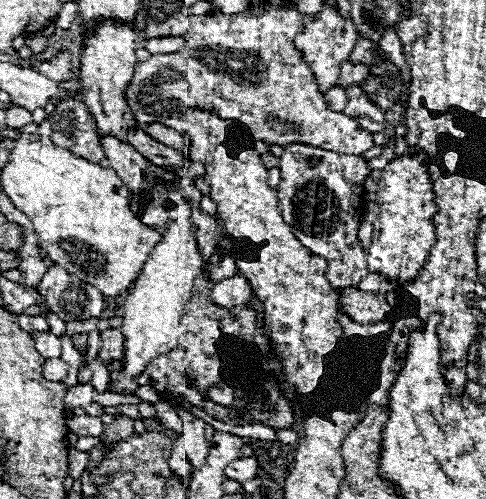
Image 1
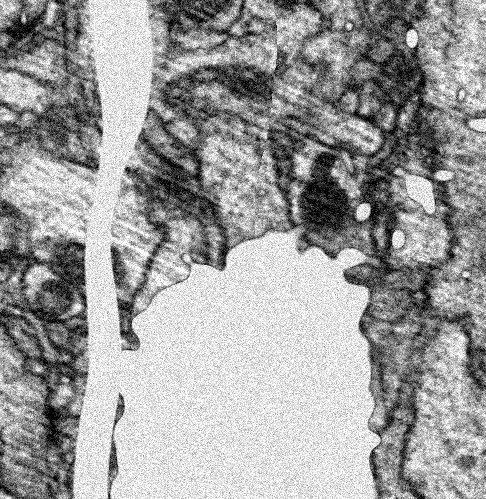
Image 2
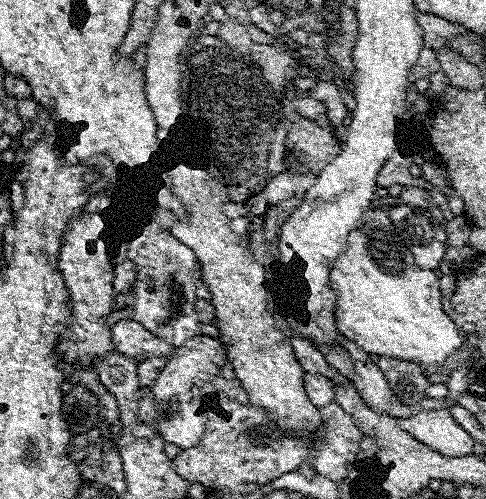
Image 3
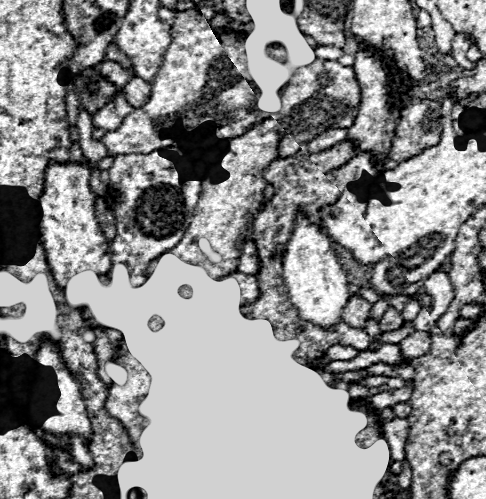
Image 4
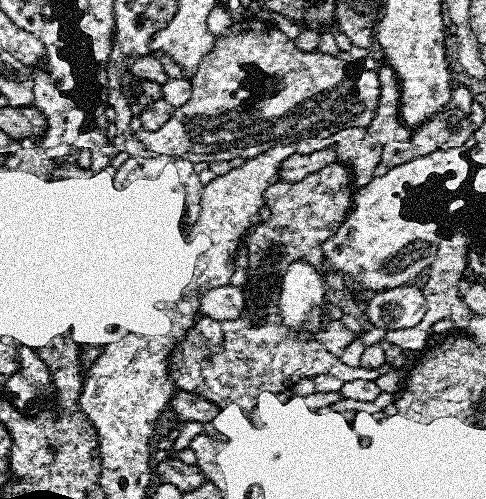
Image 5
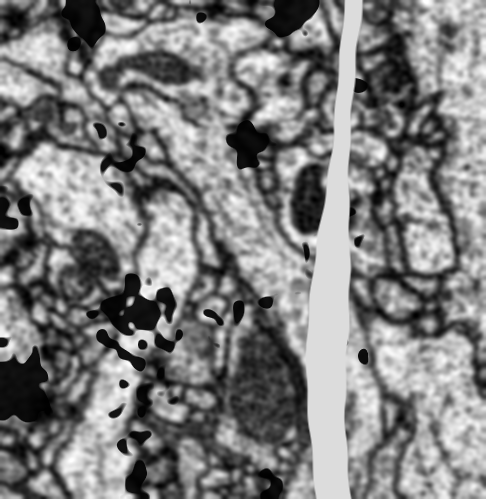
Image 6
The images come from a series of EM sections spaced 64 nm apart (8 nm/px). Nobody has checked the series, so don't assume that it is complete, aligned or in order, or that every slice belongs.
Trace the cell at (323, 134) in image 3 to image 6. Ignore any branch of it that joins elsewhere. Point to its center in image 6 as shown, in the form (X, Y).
(189, 359)

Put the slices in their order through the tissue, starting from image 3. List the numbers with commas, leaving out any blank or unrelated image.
3, 6, 2, 1, 4, 5

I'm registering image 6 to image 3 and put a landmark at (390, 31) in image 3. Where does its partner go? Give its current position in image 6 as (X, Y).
(92, 476)

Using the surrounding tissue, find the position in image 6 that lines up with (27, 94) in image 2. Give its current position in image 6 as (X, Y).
(18, 83)

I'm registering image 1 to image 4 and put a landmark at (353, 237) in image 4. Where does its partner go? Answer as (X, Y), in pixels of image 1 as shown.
(121, 264)

